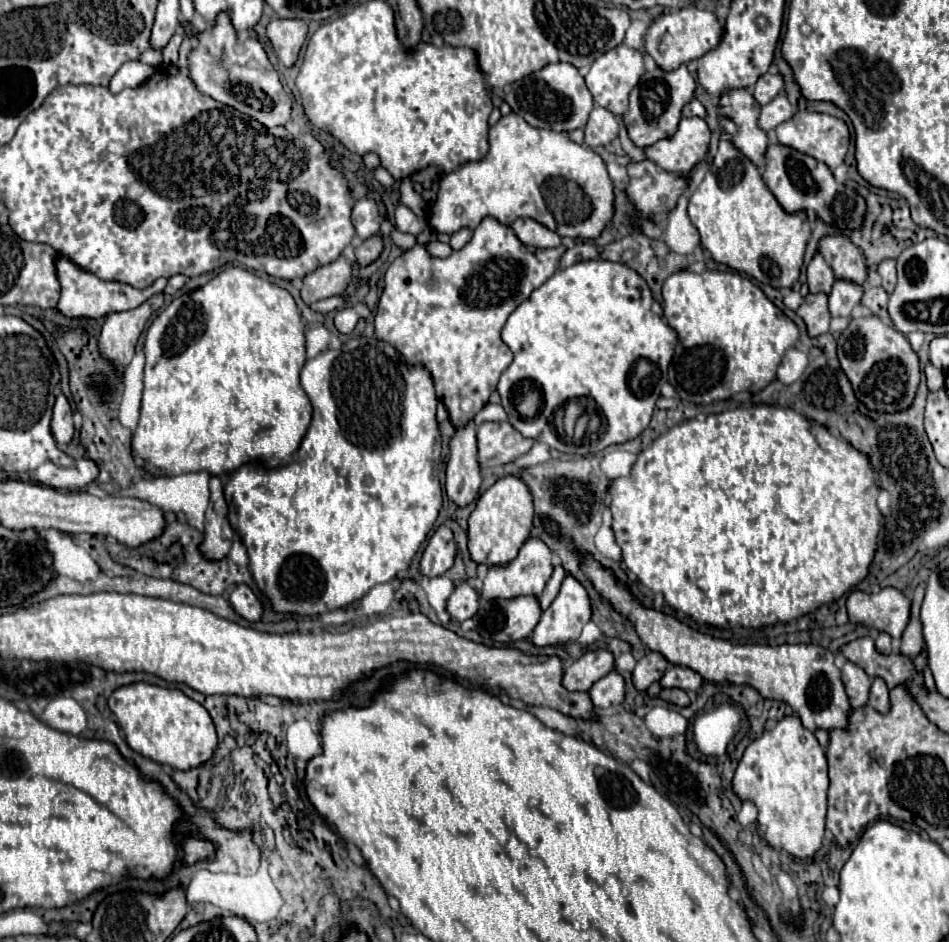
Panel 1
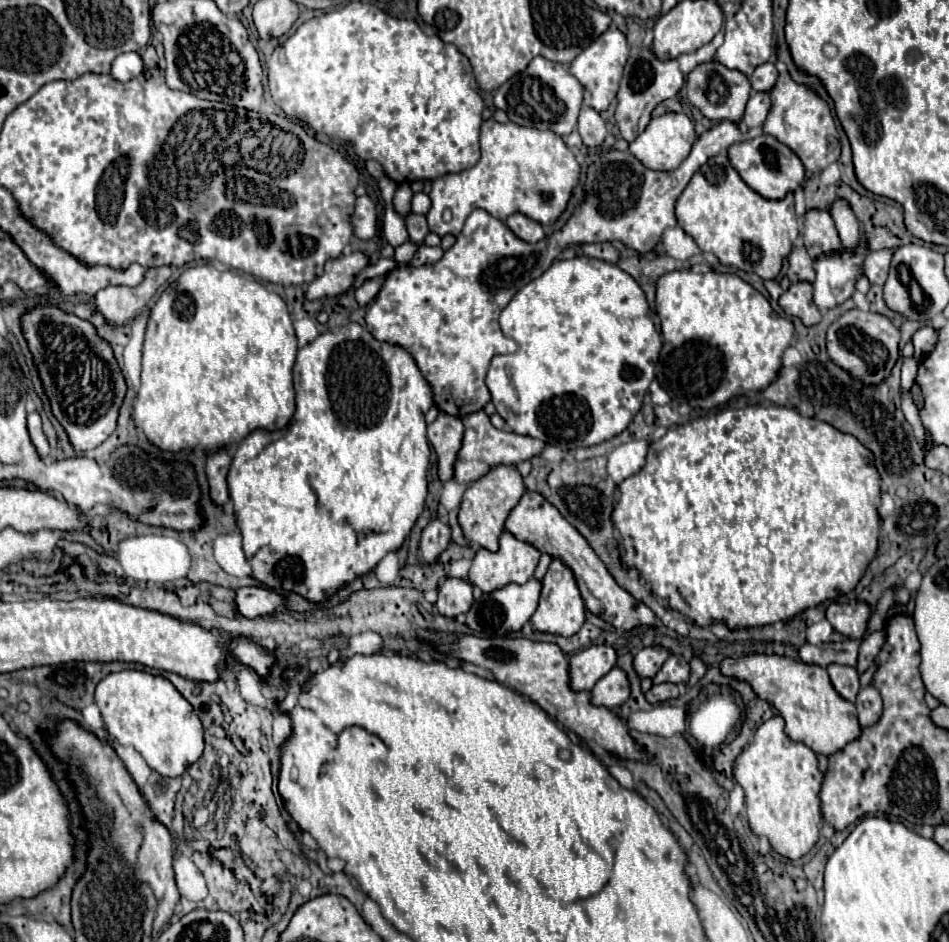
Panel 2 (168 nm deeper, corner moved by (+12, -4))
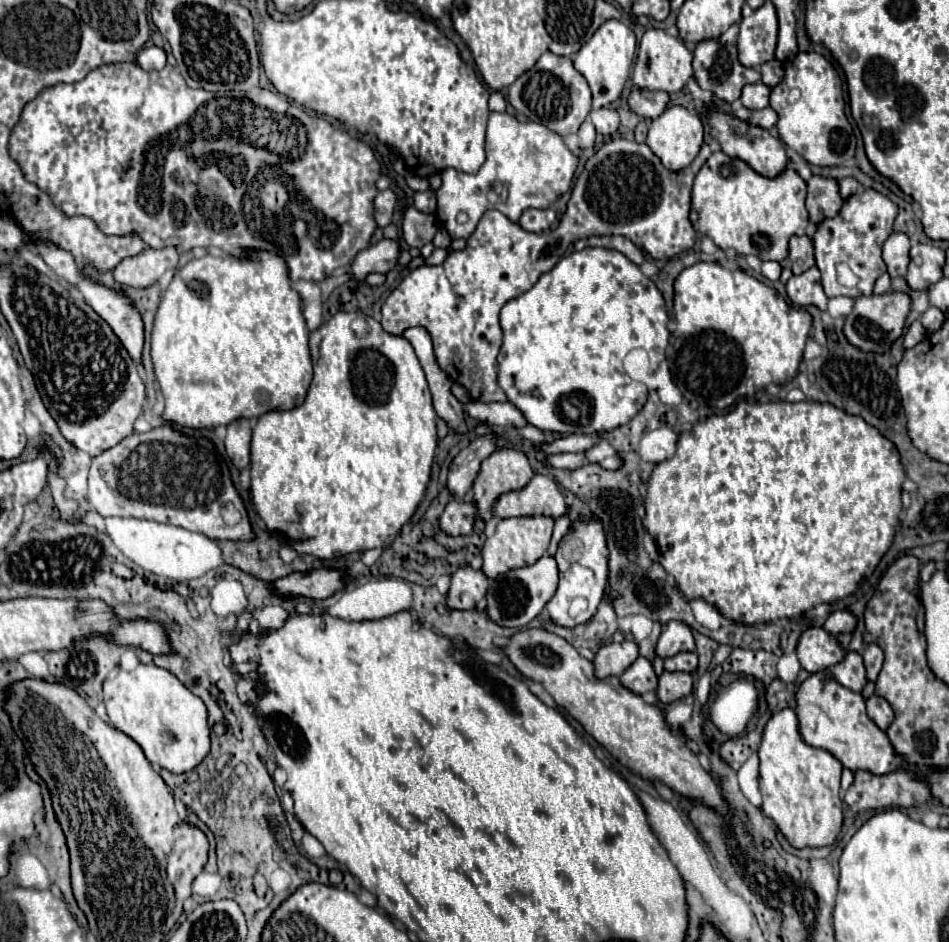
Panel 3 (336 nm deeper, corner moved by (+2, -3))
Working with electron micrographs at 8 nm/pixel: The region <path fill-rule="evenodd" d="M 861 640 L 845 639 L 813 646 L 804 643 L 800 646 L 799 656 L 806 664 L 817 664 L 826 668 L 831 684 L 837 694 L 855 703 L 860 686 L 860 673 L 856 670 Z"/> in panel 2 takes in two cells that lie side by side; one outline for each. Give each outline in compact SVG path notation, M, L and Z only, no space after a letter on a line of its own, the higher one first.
M845 639L813 646L804 643L800 646L799 656L806 664L817 664L823 668L832 664L856 667L861 640Z
M832 664L826 670L837 694L849 702L855 703L860 686L860 673L856 667Z

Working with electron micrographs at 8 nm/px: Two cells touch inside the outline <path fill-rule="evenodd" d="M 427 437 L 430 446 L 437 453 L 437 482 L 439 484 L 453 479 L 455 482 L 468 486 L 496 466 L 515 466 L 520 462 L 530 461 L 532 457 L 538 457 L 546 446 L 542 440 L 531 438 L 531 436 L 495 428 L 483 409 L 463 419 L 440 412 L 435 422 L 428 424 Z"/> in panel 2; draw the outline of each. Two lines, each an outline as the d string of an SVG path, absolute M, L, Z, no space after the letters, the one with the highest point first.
M483 409L465 416L462 422L464 424L463 442L455 461L452 479L467 486L479 480L481 476L496 466L515 466L520 462L530 461L532 457L538 457L546 446L542 440L531 438L531 436L514 434L506 429L495 428Z
M440 412L433 424L427 426L430 446L437 453L437 482L449 482L454 476L455 461L462 446L464 424L461 418Z

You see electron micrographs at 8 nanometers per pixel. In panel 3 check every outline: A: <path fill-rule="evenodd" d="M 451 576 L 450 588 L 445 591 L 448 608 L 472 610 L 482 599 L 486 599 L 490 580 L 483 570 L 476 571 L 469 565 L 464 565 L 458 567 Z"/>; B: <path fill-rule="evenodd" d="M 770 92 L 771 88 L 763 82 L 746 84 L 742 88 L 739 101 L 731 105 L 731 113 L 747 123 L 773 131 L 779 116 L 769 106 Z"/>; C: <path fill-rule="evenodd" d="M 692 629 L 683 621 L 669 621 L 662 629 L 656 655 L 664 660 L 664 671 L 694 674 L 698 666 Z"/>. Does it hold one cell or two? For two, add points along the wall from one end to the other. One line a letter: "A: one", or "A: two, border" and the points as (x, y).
A: one
B: two, border (738, 101), (752, 109), (768, 106)
C: two, border (693, 652), (688, 650), (680, 651), (668, 656), (664, 660)

